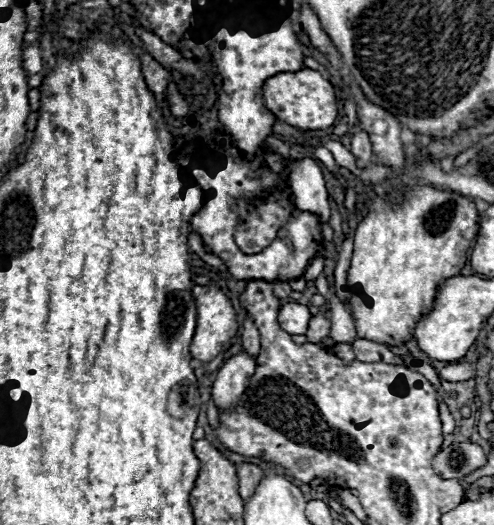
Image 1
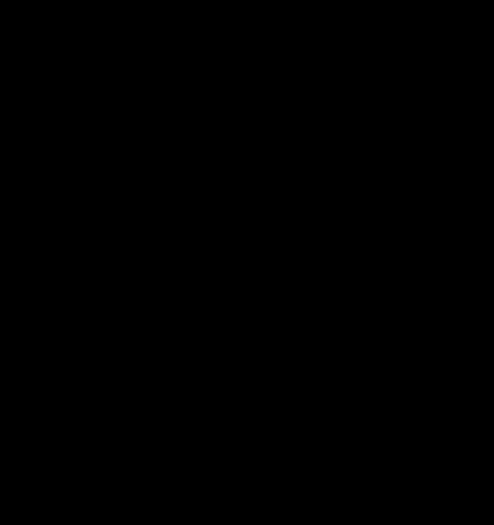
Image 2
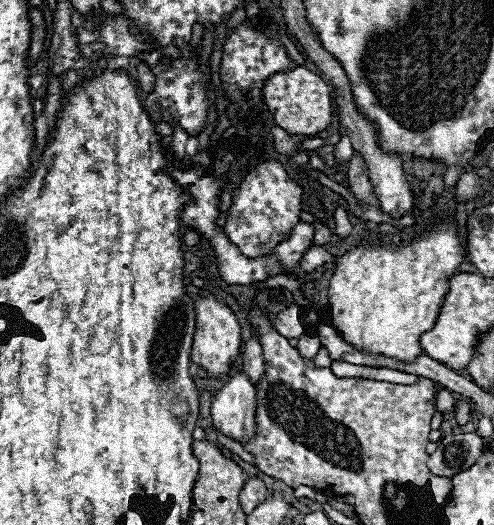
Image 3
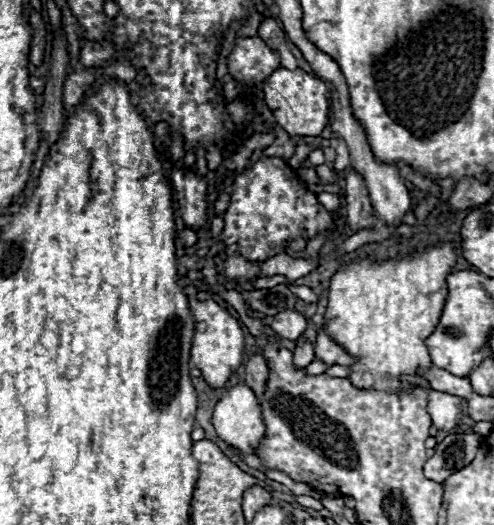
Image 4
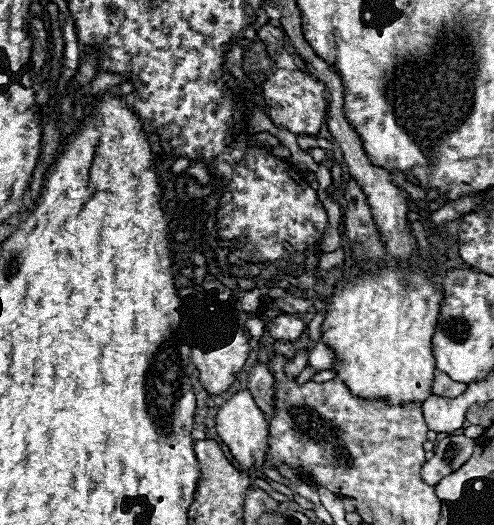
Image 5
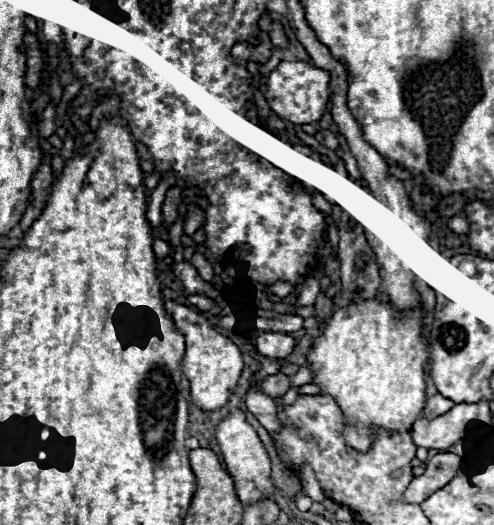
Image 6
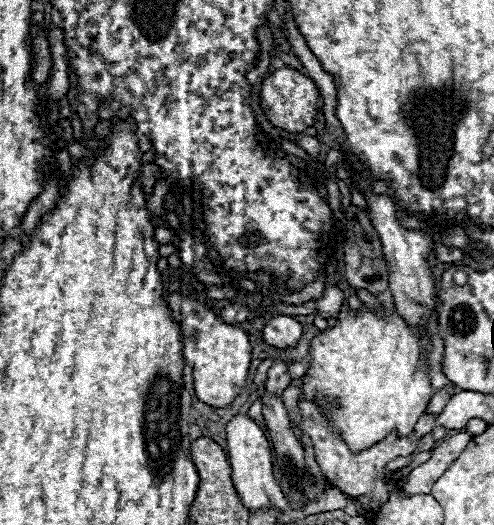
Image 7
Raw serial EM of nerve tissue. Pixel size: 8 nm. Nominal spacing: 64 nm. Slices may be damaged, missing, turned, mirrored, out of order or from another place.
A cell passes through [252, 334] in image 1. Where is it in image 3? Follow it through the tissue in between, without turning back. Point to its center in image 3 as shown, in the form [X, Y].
[253, 356]

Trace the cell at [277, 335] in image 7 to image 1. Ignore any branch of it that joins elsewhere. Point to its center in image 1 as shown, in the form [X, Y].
[294, 318]

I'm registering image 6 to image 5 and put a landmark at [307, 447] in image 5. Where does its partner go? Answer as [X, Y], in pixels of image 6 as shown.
[303, 454]

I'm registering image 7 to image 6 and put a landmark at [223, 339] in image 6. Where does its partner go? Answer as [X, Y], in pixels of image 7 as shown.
[231, 325]

